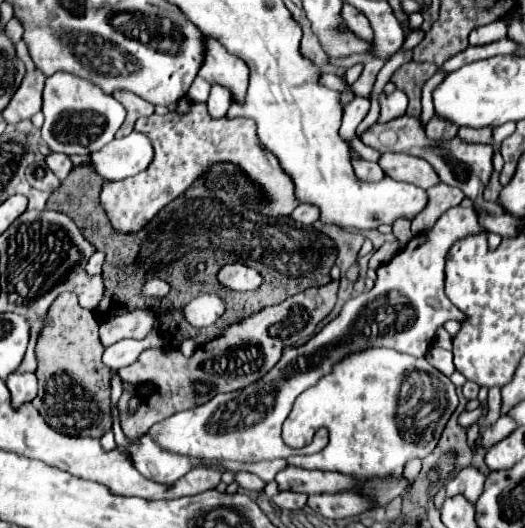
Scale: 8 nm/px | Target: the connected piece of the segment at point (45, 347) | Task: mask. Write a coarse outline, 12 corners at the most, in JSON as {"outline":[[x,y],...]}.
{"outline":[[76,293],[50,307],[36,343],[50,427],[102,437],[110,379],[94,315]]}

